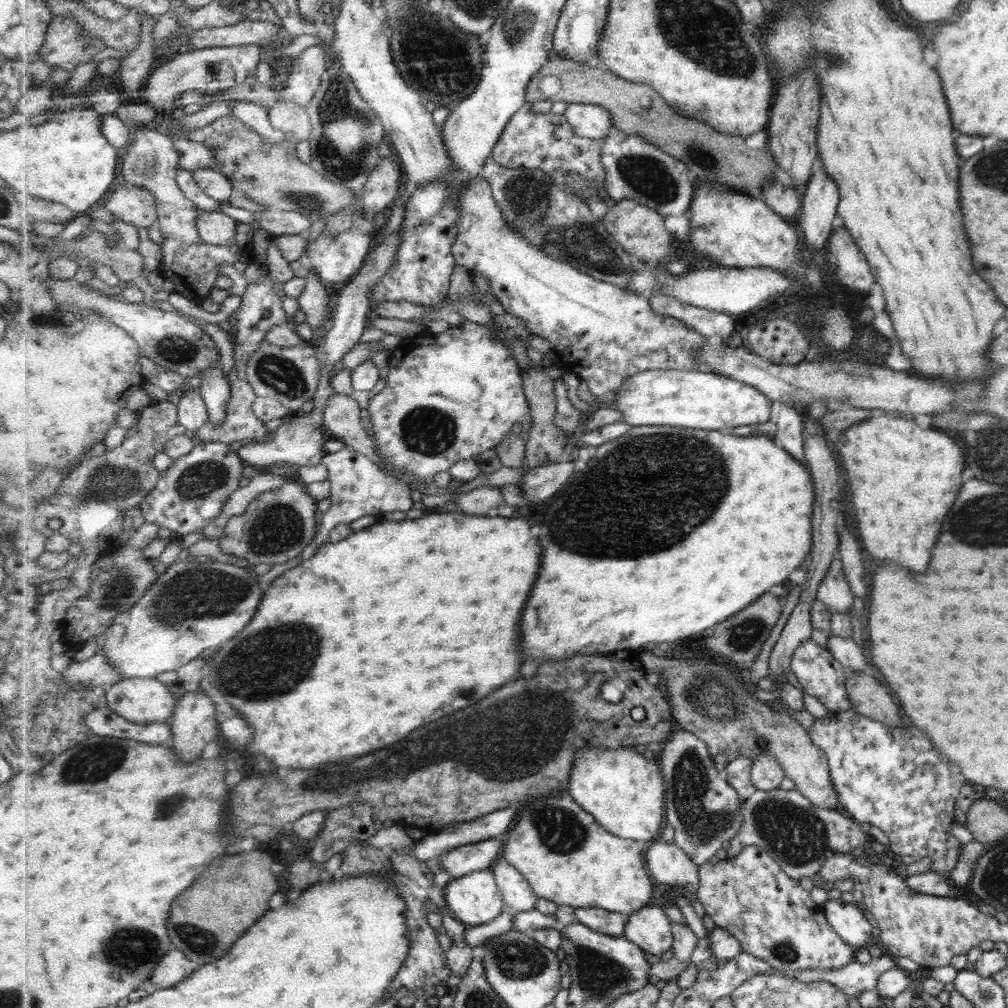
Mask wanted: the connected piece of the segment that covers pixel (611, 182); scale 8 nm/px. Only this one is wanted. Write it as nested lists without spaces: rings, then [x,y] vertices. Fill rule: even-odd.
[[[617,127],[599,142],[602,143],[602,163],[606,168],[606,190],[612,200],[633,199],[663,216],[681,216],[690,210],[696,183],[690,179],[689,169],[683,161],[663,152],[642,136],[628,135]]]

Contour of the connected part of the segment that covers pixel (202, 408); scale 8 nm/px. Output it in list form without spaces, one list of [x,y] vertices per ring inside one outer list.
[[[197,388],[185,390],[177,405],[179,422],[189,430],[196,431],[210,420],[206,402]]]

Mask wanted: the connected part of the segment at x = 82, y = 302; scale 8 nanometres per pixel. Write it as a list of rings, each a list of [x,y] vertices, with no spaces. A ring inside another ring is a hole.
[[[49,277],[46,284],[52,292],[52,297],[60,306],[78,306],[98,312],[113,320],[121,328],[125,328],[131,336],[138,341],[145,356],[152,358],[157,364],[168,368],[168,371],[178,372],[185,379],[191,376],[202,378],[207,370],[214,367],[219,360],[219,349],[213,338],[205,333],[201,326],[194,324],[173,311],[165,311],[158,306],[147,306],[143,303],[133,303],[122,300],[121,297],[112,296],[110,293],[101,293],[91,288],[87,283],[79,283],[75,279],[61,280]]]

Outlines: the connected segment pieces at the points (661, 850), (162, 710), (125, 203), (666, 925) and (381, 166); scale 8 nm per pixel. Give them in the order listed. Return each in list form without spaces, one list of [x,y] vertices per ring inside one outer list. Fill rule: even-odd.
[[[655,840],[646,852],[647,869],[659,883],[685,886],[691,895],[700,887],[699,867],[675,842]]]
[[[123,678],[107,688],[106,699],[108,707],[117,714],[135,724],[168,724],[174,715],[179,699],[175,701],[169,686],[153,678]]]
[[[125,183],[110,194],[105,208],[134,226],[153,227],[158,220],[157,206],[153,192],[133,183]]]
[[[661,906],[643,907],[628,915],[625,937],[647,953],[666,958],[674,947],[673,922]]]
[[[395,155],[381,159],[369,175],[362,194],[366,214],[383,212],[399,196],[399,181],[404,175],[402,165]]]

